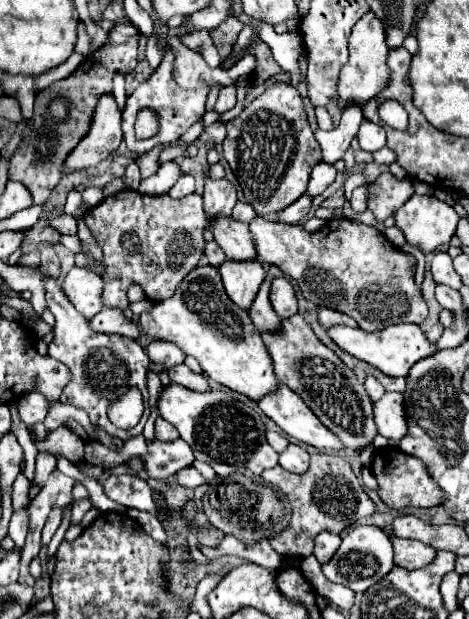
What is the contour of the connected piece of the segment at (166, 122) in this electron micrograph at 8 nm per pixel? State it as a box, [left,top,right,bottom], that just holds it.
[123,48,225,154]

